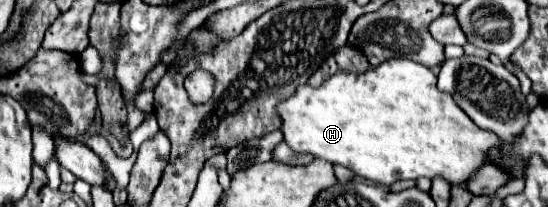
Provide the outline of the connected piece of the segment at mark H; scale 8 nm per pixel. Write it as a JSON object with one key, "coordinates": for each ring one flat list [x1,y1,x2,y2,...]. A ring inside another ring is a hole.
{"coordinates":[[388,59,364,73,336,71,322,85,300,85,290,99,276,105,282,121,280,131,294,153,308,153,314,159,338,163,358,177,380,185,392,185,398,179,420,179,442,175,450,185,462,185,476,167,486,161,486,151,500,145,500,139,480,129,452,99,436,89,436,75,422,63,410,59]]}

